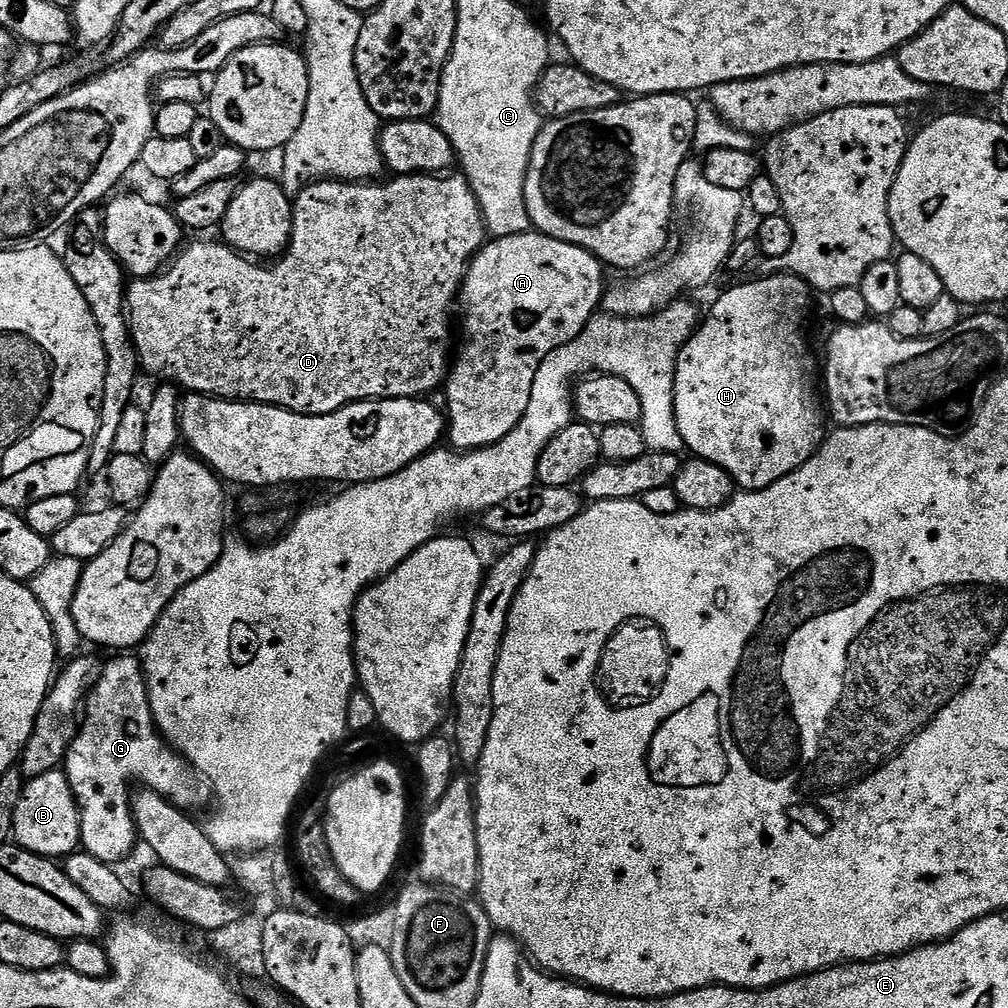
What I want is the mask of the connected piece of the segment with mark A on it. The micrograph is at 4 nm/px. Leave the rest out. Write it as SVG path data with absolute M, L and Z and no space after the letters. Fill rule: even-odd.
M529 230L522 234L514 234L513 236L498 236L489 239L484 247L476 253L474 259L468 263L468 275L464 277L464 286L462 289L462 308L464 304L464 345L461 348L459 345L458 351L454 356L454 363L451 365L446 377L446 389L448 388L446 436L447 439L452 439L450 444L453 449L471 450L473 448L485 448L502 438L506 438L506 434L510 434L510 430L514 430L514 426L518 426L518 422L522 422L522 418L530 406L530 390L534 390L534 374L538 374L540 363L558 346L566 346L566 342L578 338L578 334L582 334L586 322L590 322L590 318L597 315L606 291L604 272L606 273L605 265L601 264L600 259L592 252L588 252L584 248L579 248L573 244L567 244L561 240L544 236L535 230Z

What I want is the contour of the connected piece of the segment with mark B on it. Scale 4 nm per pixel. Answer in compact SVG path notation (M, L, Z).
M57 770L50 774L27 781L22 790L22 802L14 810L12 840L21 850L33 852L36 856L67 858L81 847L80 807L74 798L74 790L68 781L68 774Z

